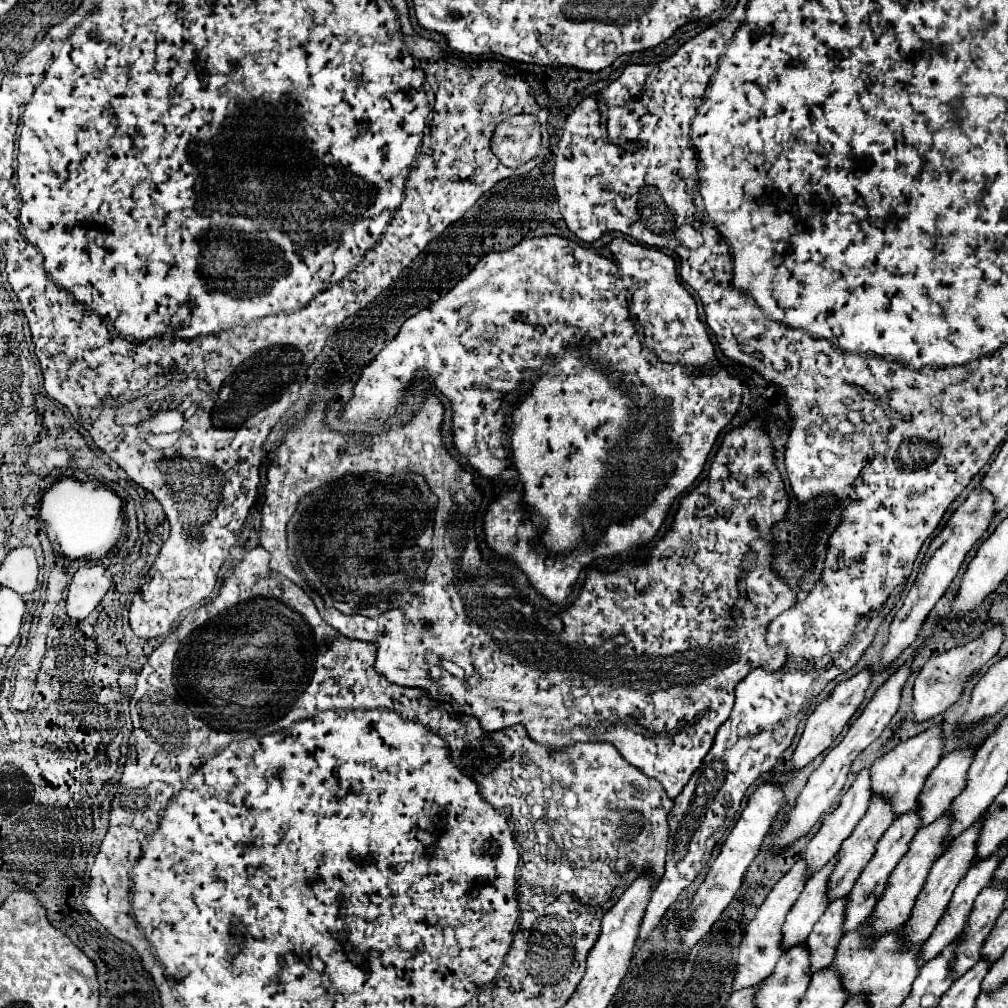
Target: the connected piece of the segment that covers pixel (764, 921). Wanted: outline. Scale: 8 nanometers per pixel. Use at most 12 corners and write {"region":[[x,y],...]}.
{"region":[[797,861],[745,927],[733,991],[771,975],[781,925],[805,885]]}

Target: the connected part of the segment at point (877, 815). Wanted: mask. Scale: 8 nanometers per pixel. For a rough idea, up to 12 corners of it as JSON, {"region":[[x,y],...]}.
{"region":[[873,797],[841,845],[827,897],[851,891],[875,843],[893,823],[891,803]]}

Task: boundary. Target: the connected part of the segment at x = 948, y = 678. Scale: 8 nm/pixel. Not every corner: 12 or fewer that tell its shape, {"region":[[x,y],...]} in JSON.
{"region":[[1003,629],[931,657],[913,687],[913,721],[943,715],[997,655]]}

